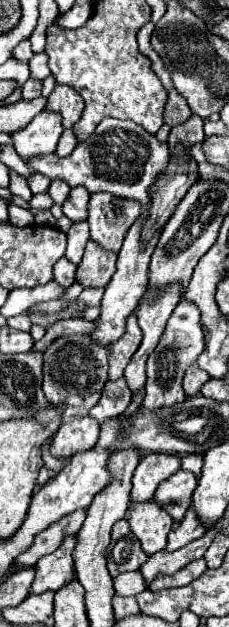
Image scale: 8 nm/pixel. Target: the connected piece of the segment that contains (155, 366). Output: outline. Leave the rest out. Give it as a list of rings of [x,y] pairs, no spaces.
[[[181,299],[179,307],[173,311],[165,327],[159,345],[155,347],[155,351],[147,361],[147,383],[145,383],[145,399],[143,399],[145,409],[155,411],[159,407],[171,407],[175,403],[185,401],[185,393],[181,387],[183,371],[195,363],[203,347],[205,347],[205,339],[203,339],[203,329],[199,325],[199,309],[195,309],[193,303]]]

